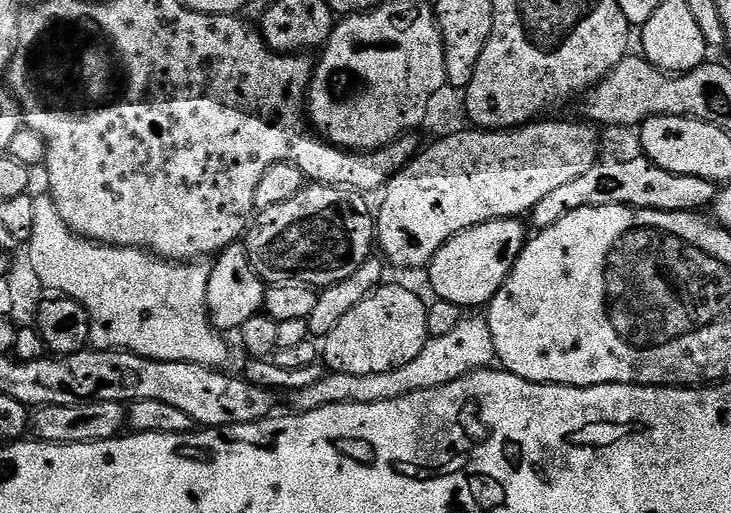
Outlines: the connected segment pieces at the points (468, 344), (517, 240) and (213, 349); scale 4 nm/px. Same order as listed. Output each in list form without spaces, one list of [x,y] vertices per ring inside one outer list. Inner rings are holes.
[[[472,314],[469,318],[462,318],[458,322],[458,326],[454,326],[454,330],[450,330],[450,334],[442,334],[441,336],[431,337],[426,346],[422,350],[422,354],[418,354],[418,358],[414,358],[414,362],[410,362],[401,368],[395,368],[389,372],[382,374],[342,374],[341,372],[328,372],[321,375],[318,382],[314,382],[314,386],[306,386],[301,392],[295,393],[291,397],[292,404],[297,413],[309,412],[310,410],[318,410],[322,406],[334,406],[335,404],[369,404],[370,402],[386,402],[394,398],[402,398],[411,392],[418,390],[430,390],[431,388],[440,388],[444,384],[454,382],[458,378],[462,378],[471,372],[479,372],[480,369],[489,367],[496,360],[496,351],[494,350],[494,338],[490,334],[490,326],[487,319],[480,314]]]
[[[520,218],[482,222],[447,240],[426,269],[431,295],[438,300],[454,302],[461,310],[480,310],[487,306],[507,282],[514,262],[530,239],[529,229],[526,224],[524,229],[523,223],[525,221]]]
[[[43,195],[35,197],[34,230],[26,242],[26,256],[41,279],[44,290],[78,301],[88,312],[93,349],[101,352],[133,352],[151,360],[203,364],[206,368],[217,370],[225,367],[228,344],[224,340],[227,339],[212,327],[212,318],[208,314],[210,268],[207,263],[173,262],[142,248],[113,248],[111,244],[86,240],[68,228],[51,195]]]

